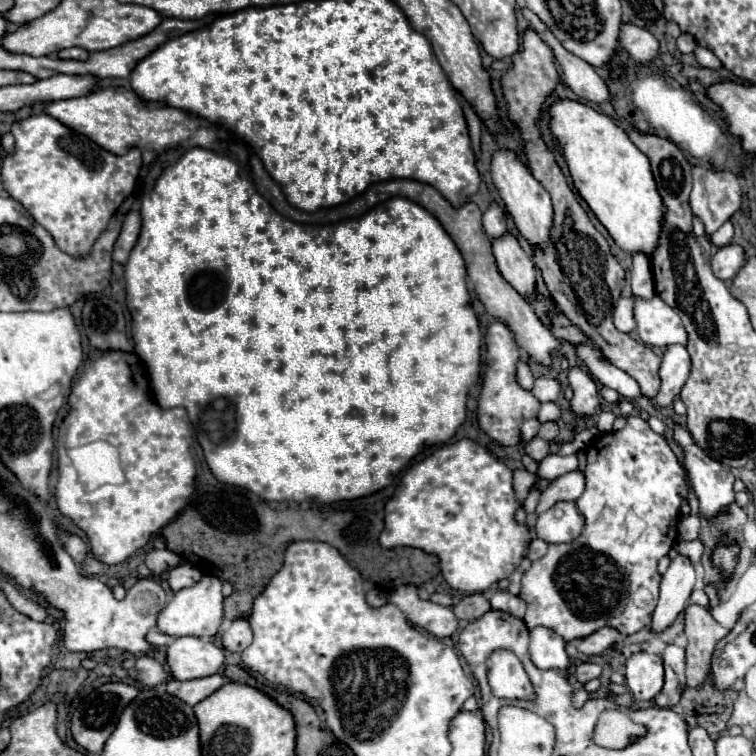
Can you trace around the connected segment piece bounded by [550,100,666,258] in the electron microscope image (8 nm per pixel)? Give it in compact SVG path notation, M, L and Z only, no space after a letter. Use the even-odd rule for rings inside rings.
M558 100L550 114L550 132L564 150L564 158L580 196L624 252L642 252L650 258L658 248L666 208L658 194L646 154L642 154L630 142L628 134L606 114L600 114L586 104Z

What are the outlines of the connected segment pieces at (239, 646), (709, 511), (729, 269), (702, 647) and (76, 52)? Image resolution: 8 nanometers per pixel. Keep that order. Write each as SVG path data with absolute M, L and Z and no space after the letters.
M248 618L232 620L230 628L222 634L222 646L230 652L242 652L252 642L252 628Z
M676 426L674 440L684 448L684 464L694 492L700 500L700 514L706 518L714 518L726 512L734 502L734 474L712 458L706 458L706 454L702 454L702 450L694 446L694 440L690 438L690 432L686 428Z
M728 244L716 250L712 256L712 270L720 280L730 280L744 266L744 248L736 244Z
M688 606L686 614L686 686L700 688L708 678L712 678L712 654L716 644L728 634L724 626L720 626L712 614L702 606Z
M64 48L64 50L58 52L58 58L64 58L64 60L86 60L88 52L84 48Z

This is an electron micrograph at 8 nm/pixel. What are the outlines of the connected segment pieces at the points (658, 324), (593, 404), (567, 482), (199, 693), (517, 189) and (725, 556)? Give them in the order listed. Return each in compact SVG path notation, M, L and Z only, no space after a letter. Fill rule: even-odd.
M658 296L652 300L638 300L636 308L636 332L648 346L666 348L670 344L686 346L688 334L680 316Z
M582 366L572 368L568 374L568 380L574 390L574 398L570 400L570 412L584 420L594 416L600 404L598 384L590 378L590 374Z
M574 470L570 474L564 474L560 478L556 478L554 482L550 482L550 486L542 492L540 504L535 512L544 512L548 508L552 508L556 502L574 502L582 490L584 490L586 482L584 482L584 474L580 470Z
M214 674L210 678L196 678L196 680L188 680L188 682L170 680L166 684L166 690L170 694L174 694L176 698L180 698L182 702L196 706L200 700L208 698L212 692L216 692L224 684L226 684L226 678L222 674Z
M496 150L492 154L492 180L500 192L502 202L506 204L506 210L508 210L518 234L522 238L526 238L526 242L530 246L536 246L536 248L546 246L546 234L550 234L552 216L554 216L552 202L550 202L550 194L544 190L544 186L532 176L530 166L524 164L514 150Z
M718 544L718 548L714 550L714 564L722 570L724 576L730 574L730 570L734 570L734 562L736 562L736 554L738 554L738 546L734 544Z

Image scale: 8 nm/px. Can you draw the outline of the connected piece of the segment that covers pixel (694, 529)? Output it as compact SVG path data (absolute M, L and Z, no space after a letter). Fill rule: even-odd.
M686 516L686 518L680 518L680 524L678 524L678 536L682 540L696 540L698 538L698 528L700 528L700 516Z

